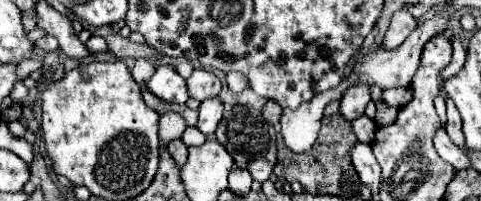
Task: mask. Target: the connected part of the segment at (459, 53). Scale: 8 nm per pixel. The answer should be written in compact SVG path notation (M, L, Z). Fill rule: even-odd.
M453 37L451 41L453 41L453 59L451 59L451 63L449 63L449 65L443 69L443 73L441 73L441 79L443 79L443 81L449 79L449 77L453 77L453 75L463 67L463 63L465 63L465 49L463 49L461 41L459 41L457 37Z

